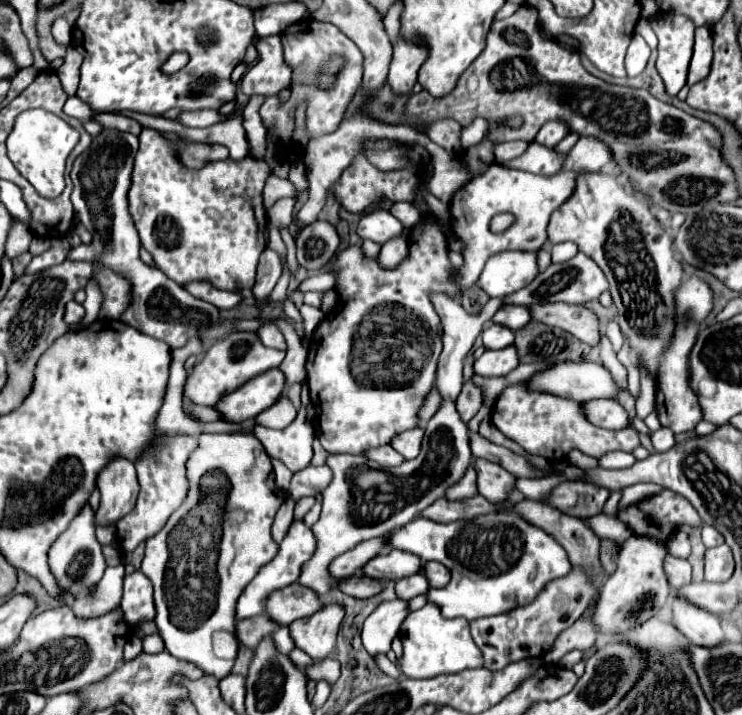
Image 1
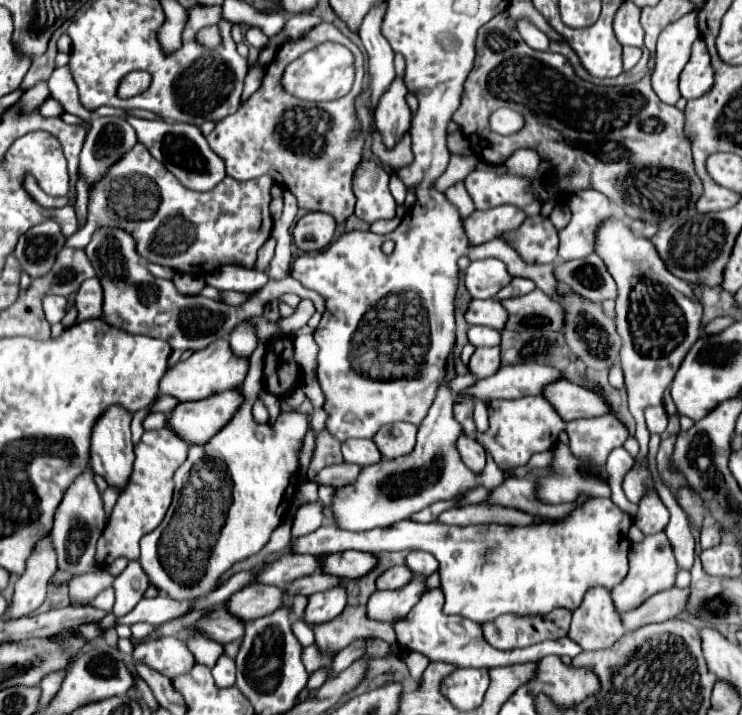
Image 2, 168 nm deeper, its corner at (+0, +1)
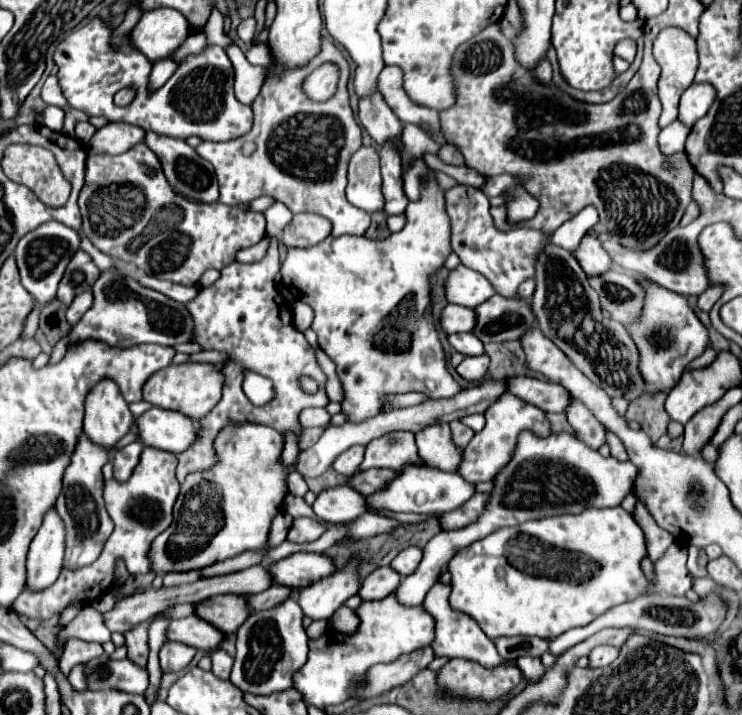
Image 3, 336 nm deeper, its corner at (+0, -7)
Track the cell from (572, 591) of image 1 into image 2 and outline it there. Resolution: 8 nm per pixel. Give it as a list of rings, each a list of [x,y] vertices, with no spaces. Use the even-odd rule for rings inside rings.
[[[557,608],[549,614],[503,614],[493,622],[483,622],[483,638],[491,642],[497,650],[513,650],[513,648],[527,648],[543,640],[563,638],[567,636],[571,622],[571,610]]]

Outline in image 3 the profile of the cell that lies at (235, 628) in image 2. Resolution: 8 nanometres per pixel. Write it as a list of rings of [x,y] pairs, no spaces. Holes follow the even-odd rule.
[[[187,616],[187,618],[173,620],[169,624],[167,638],[173,642],[199,648],[199,650],[213,650],[223,642],[223,634],[209,622],[201,620],[199,616]]]

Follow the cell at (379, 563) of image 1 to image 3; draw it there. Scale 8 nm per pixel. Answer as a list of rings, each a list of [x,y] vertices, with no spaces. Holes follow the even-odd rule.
[[[301,552],[291,554],[289,558],[283,558],[281,562],[271,562],[269,572],[273,574],[273,584],[289,586],[289,588],[305,588],[317,578],[325,578],[333,574],[335,564],[325,556],[317,552]]]

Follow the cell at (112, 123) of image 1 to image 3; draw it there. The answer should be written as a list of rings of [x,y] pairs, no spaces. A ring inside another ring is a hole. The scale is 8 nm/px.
[[[147,132],[145,144],[157,154],[157,158],[163,166],[165,178],[169,180],[171,188],[177,194],[181,194],[183,198],[193,200],[193,202],[217,202],[219,200],[219,184],[217,184],[213,166],[207,160],[203,162],[203,158],[197,156],[197,152],[185,140],[177,140],[177,138],[169,138],[169,136],[163,136],[163,134]]]

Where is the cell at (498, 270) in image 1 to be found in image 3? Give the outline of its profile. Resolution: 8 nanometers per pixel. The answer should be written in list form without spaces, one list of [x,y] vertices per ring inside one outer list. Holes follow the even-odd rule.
[[[459,264],[445,280],[445,298],[451,304],[475,308],[495,294],[493,286],[479,272]]]

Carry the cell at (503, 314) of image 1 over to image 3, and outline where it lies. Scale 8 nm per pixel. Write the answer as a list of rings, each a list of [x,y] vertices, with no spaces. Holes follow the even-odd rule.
[[[447,304],[441,310],[441,318],[439,318],[441,328],[447,334],[455,334],[455,332],[471,332],[475,328],[475,312],[465,308],[465,306],[457,306],[457,304]]]

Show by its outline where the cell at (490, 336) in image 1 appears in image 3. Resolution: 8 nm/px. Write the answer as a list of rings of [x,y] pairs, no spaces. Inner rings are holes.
[[[465,332],[465,334],[451,334],[447,336],[447,342],[457,350],[461,352],[463,356],[479,356],[483,354],[483,342],[471,334],[471,332]]]

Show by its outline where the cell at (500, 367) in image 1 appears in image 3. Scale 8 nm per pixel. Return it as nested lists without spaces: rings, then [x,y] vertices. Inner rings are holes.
[[[481,354],[481,356],[465,356],[455,370],[461,378],[469,382],[479,382],[485,376],[487,368],[489,368],[489,356]]]

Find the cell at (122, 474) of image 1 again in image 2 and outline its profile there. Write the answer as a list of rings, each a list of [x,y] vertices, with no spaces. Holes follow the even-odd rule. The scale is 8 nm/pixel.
[[[111,406],[97,420],[97,424],[93,428],[93,436],[91,436],[91,470],[95,474],[103,476],[105,482],[109,486],[117,488],[119,494],[129,484],[129,478],[131,478],[131,472],[133,472],[133,462],[135,462],[129,424],[131,424],[131,414],[127,410],[121,410],[119,406]]]

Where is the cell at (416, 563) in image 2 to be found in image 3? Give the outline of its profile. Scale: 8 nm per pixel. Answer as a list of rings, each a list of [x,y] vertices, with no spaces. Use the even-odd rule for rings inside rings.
[[[409,546],[405,550],[401,550],[401,554],[397,554],[391,562],[391,568],[397,570],[401,576],[409,576],[413,574],[413,570],[419,566],[423,558],[423,550],[417,546]]]

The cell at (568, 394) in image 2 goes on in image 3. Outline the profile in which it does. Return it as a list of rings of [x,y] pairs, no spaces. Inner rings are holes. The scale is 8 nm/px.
[[[509,376],[505,378],[509,394],[529,402],[545,412],[565,412],[569,404],[569,392],[553,382],[537,380],[531,376]]]

